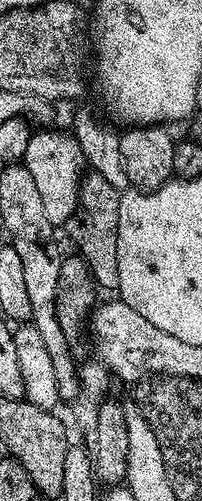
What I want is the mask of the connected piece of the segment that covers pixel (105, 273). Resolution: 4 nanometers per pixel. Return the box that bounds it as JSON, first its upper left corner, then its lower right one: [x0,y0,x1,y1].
[65,171,121,290]

